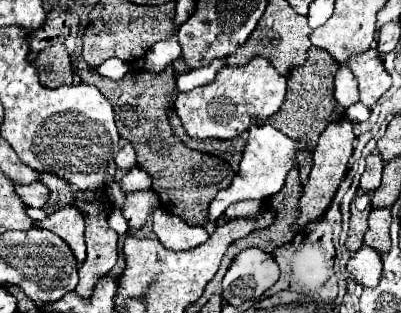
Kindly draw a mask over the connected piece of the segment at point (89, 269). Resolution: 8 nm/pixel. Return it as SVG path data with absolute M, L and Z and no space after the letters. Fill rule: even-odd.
M40 175L42 183L48 185L48 189L52 191L52 197L48 201L48 207L44 209L48 215L57 211L62 207L72 205L76 209L82 211L84 215L84 221L86 221L86 261L82 263L78 275L80 275L80 281L78 281L78 287L76 287L76 293L82 297L90 297L90 291L92 291L92 285L98 277L106 275L114 265L116 265L116 259L118 259L118 233L112 231L106 223L110 211L112 211L112 203L108 201L108 197L104 195L104 189L98 189L98 191L90 191L90 193L84 193L84 191L76 191L72 189L64 179L56 177L56 175Z

